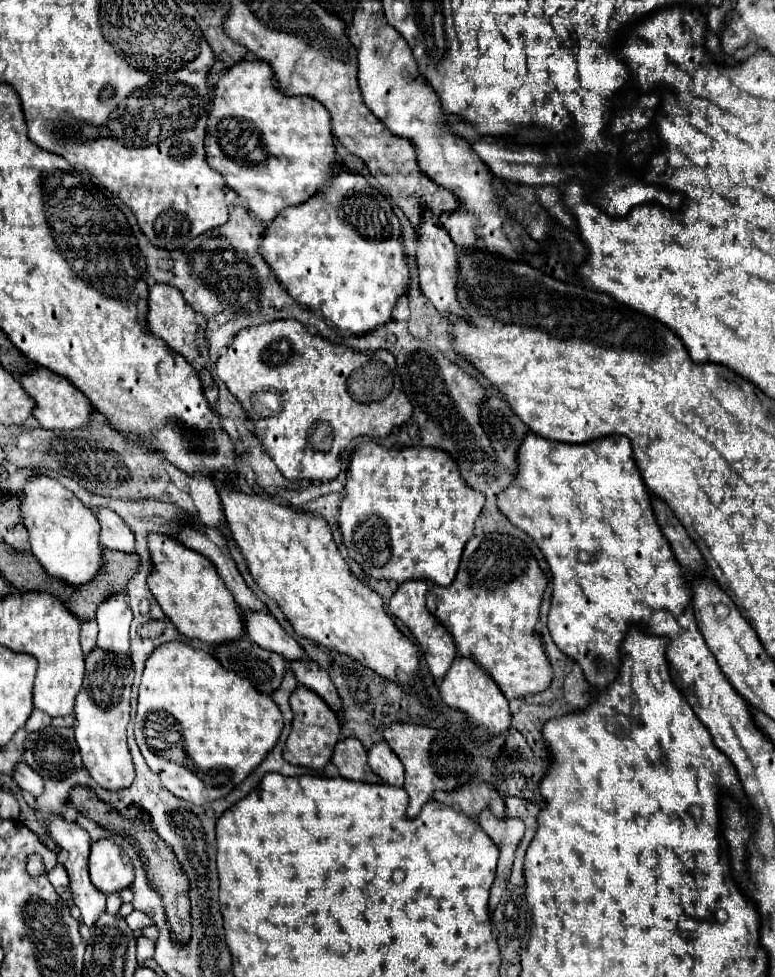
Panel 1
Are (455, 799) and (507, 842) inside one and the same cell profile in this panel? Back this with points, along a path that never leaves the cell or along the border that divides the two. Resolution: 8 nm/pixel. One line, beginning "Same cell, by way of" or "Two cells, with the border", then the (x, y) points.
Two cells, with the border (478, 820), (479, 815), (484, 810), (490, 810), (490, 812), (497, 819), (504, 819), (507, 815)

